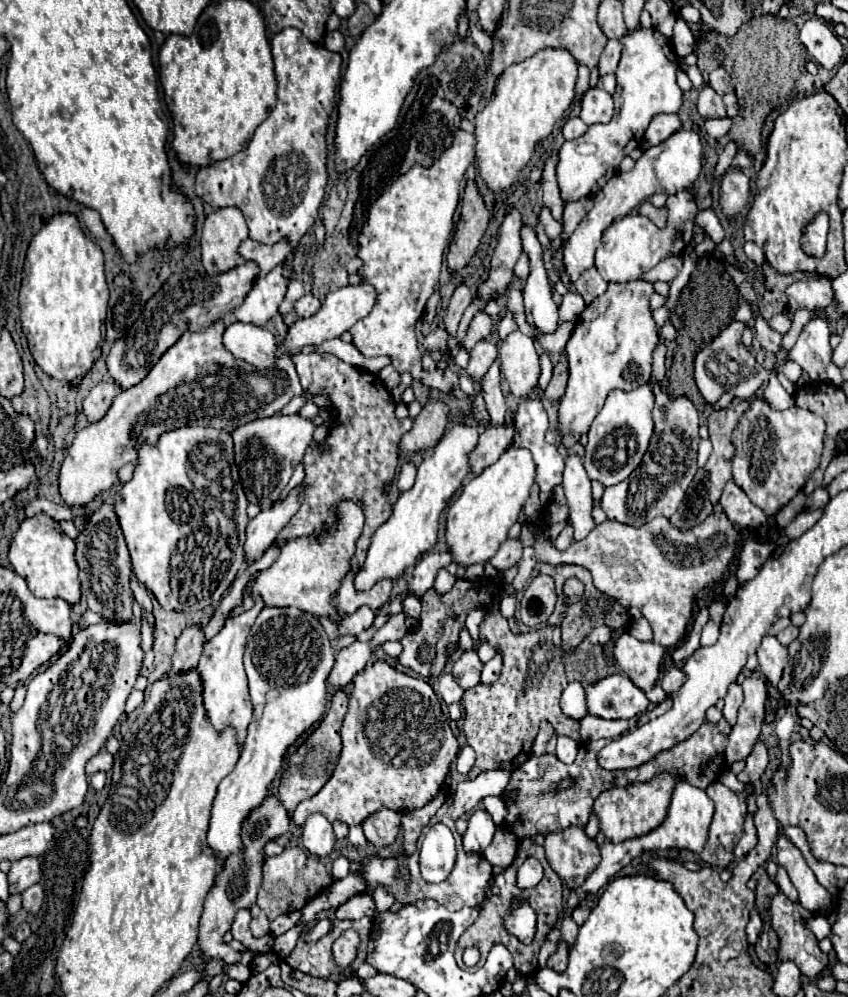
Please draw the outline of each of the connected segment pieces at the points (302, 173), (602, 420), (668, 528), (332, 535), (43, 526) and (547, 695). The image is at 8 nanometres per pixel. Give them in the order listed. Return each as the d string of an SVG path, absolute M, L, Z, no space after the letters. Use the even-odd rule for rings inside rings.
M285 28L271 40L273 60L275 60L275 76L279 82L279 100L267 120L263 120L249 146L235 156L215 162L209 168L197 170L195 192L213 208L235 206L245 214L249 226L249 238L261 244L275 244L287 240L293 250L299 248L303 234L313 226L319 204L325 194L327 184L327 164L325 164L325 130L327 120L333 110L335 88L341 78L341 56L337 52L329 52L319 44L309 42L297 28Z
M651 382L631 392L613 390L607 396L603 410L595 416L591 424L589 440L583 454L583 466L591 482L601 482L605 488L615 486L625 478L629 478L629 474L641 464L653 434L653 418L651 418L653 404L655 404L655 394Z
M713 512L707 522L687 532L677 530L667 518L659 516L641 528L605 520L595 526L585 540L573 542L567 550L557 550L549 538L537 538L533 542L537 562L549 566L583 566L593 574L593 582L601 592L615 598L625 608L639 608L653 628L653 642L663 648L671 648L684 638L695 594L723 576L735 548L737 532L723 512ZM707 536L713 536L713 540Z
M353 502L339 504L339 518L337 518L337 530L327 532L323 536L309 536L309 538L297 538L287 542L281 548L279 558L273 562L271 568L257 574L251 592L241 598L241 602L225 616L225 620L233 618L235 614L241 614L243 610L249 610L255 604L255 598L261 598L265 606L295 606L309 614L329 616L335 620L341 620L341 616L331 608L331 596L339 588L345 572L349 570L349 558L355 552L355 542L363 530L363 512Z
M47 514L25 518L9 546L9 562L15 572L25 578L29 590L37 598L63 598L75 604L81 596L79 566L75 562L75 542L61 530L59 522Z
M487 612L487 618L481 622L479 632L485 642L495 646L503 654L503 672L501 672L499 680L491 686L477 684L471 690L465 690L463 700L461 700L461 706L465 708L463 732L467 738L467 744L477 754L477 762L471 768L471 772L467 774L469 778L477 778L481 772L487 772L487 770L515 770L515 768L519 768L531 756L531 744L539 732L539 722L545 718L553 724L563 724L561 722L563 714L559 712L559 708L561 708L559 698L561 698L563 688L567 686L567 678L565 678L563 662L561 662L563 654L561 654L559 628L547 626L547 628L539 628L539 630L533 630L527 634L513 634L509 630L507 620L499 612ZM555 710L559 712L557 718L553 714Z

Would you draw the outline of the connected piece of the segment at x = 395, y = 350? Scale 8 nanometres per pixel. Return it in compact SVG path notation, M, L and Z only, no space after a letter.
M457 130L451 148L447 148L439 160L435 160L427 168L415 164L409 168L409 172L395 178L391 188L373 202L373 206L369 210L367 224L363 226L363 234L367 236L367 244L361 246L359 254L357 254L363 262L359 268L361 282L371 282L371 286L377 290L377 302L375 302L375 308L371 310L371 314L361 318L349 330L353 334L353 344L367 358L389 356L391 364L397 368L399 374L409 372L413 376L413 380L421 382L423 386L427 386L431 390L439 390L439 392L453 390L453 386L459 384L458 374L452 368L451 372L449 370L447 372L423 370L421 350L419 350L415 330L417 330L417 324L421 322L425 302L429 300L429 296L437 288L439 272L441 272L441 264L443 264L443 252L447 248L447 240L451 238L451 230L453 230L453 212L455 212L457 202L459 202L459 184L461 184L467 168L473 162L475 162L475 140L469 132Z

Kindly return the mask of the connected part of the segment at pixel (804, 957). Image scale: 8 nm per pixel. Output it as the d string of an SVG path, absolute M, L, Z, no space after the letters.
M779 892L771 900L771 924L773 924L773 930L779 936L779 950L777 950L779 962L793 960L803 976L807 976L811 980L817 980L819 974L829 966L829 958L819 948L819 940L815 938L815 934L807 928L807 920L811 920L811 918L813 918L811 912L807 912L799 902L789 900L783 892Z

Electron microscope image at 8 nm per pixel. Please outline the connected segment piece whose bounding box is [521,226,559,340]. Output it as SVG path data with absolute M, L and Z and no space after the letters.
M523 226L521 238L523 238L523 248L529 252L531 258L531 272L523 286L525 314L529 326L537 330L533 340L539 340L541 336L553 334L557 330L559 314L551 298L551 288L547 284L547 276L543 268L543 248L529 226Z

